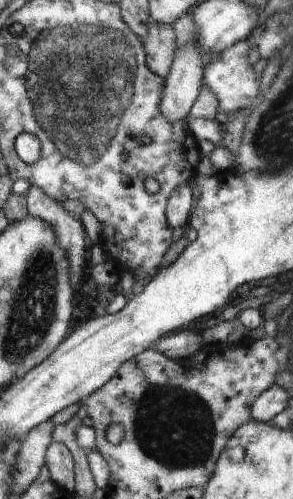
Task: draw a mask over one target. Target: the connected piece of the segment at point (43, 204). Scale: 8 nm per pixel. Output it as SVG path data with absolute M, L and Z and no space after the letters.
M35 186L29 192L28 208L31 216L47 220L57 236L61 246L67 250L71 260L71 276L73 276L73 290L78 296L85 296L81 290L83 268L85 268L85 242L87 242L87 230L79 215L67 210L62 202L51 198L43 188Z

